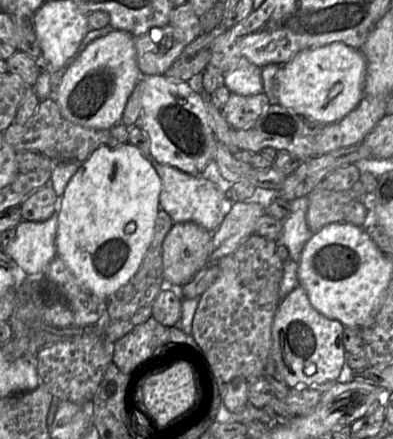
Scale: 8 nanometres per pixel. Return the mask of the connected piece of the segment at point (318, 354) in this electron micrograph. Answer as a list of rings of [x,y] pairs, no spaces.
[[[298,285],[281,299],[272,322],[272,357],[279,377],[289,388],[336,382],[347,363],[343,347],[344,328],[339,321],[318,312],[310,303],[305,288]]]

